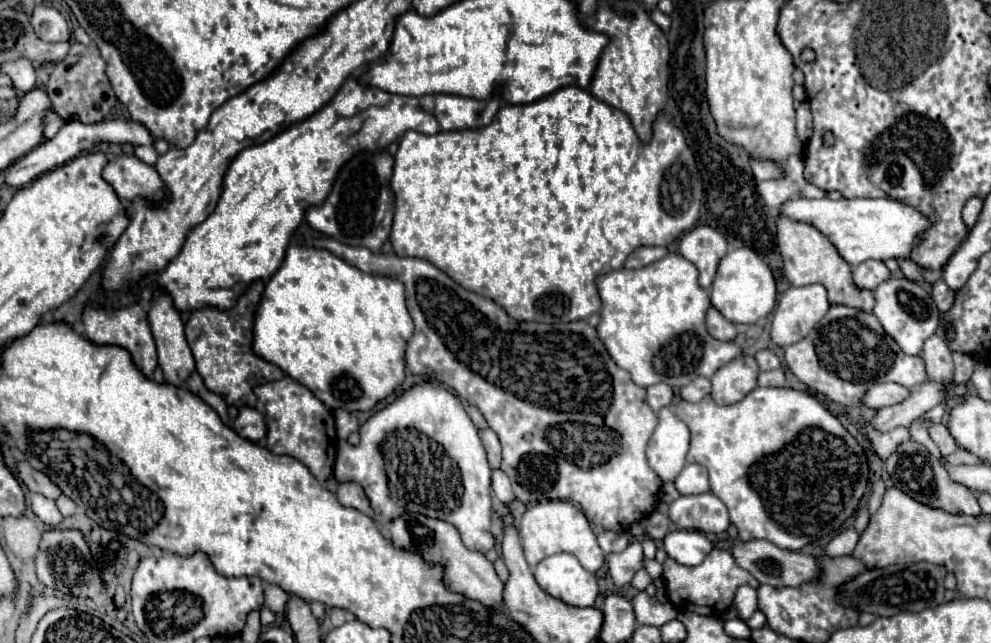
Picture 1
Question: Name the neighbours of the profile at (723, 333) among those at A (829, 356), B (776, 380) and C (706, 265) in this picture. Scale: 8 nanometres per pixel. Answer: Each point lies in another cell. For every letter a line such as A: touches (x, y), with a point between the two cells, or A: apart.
A: apart
B: apart
C: apart

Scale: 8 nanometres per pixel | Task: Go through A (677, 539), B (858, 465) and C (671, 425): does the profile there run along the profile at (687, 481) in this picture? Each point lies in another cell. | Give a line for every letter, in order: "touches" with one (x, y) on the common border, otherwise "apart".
A: apart
B: touches (706, 471)
C: touches (679, 473)

